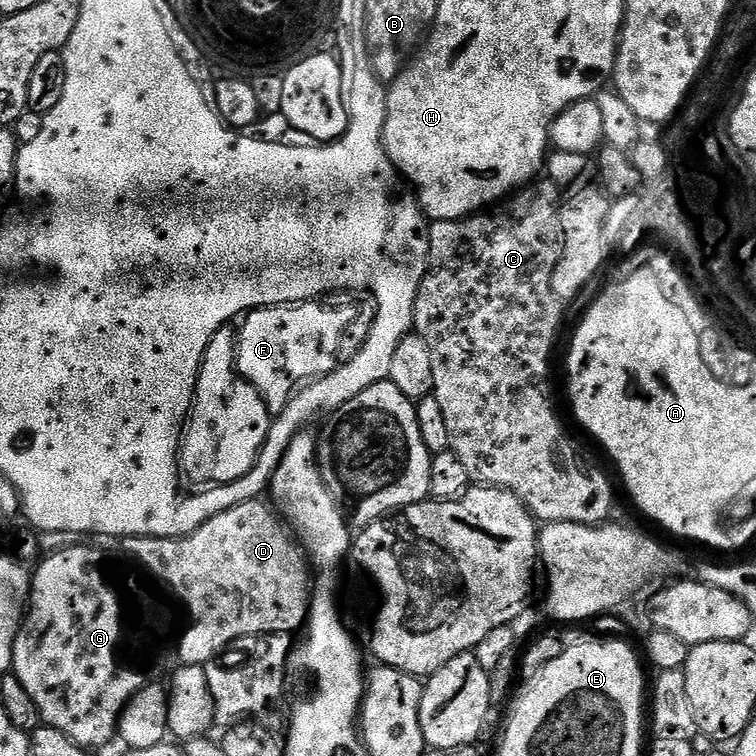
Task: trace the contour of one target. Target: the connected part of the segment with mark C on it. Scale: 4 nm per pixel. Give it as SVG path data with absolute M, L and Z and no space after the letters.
M547 178L540 179L521 187L487 210L464 216L460 220L431 221L428 266L413 306L414 332L426 342L430 370L434 370L431 395L435 396L438 406L442 406L442 418L446 418L446 430L450 430L452 443L450 450L458 454L458 459L466 465L466 470L472 475L473 481L480 486L510 490L527 506L537 521L544 524L574 522L598 525L611 517L608 515L612 512L612 500L608 496L592 496L592 480L588 477L587 470L580 465L580 460L576 457L576 448L572 445L563 422L556 417L556 408L552 405L552 388L548 385L548 363L552 360L552 347L556 344L556 335L559 334L560 323L564 320L565 305L552 285L556 267L563 254L564 234L560 221L561 185Z

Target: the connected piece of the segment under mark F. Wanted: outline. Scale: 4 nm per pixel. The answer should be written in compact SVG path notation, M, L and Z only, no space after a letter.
M328 302L253 308L243 317L244 325L238 328L236 371L256 388L272 418L289 407L297 391L296 384L303 380L328 378L337 371L336 359L340 356L340 343L352 320L352 312L348 308L331 308L324 303Z

